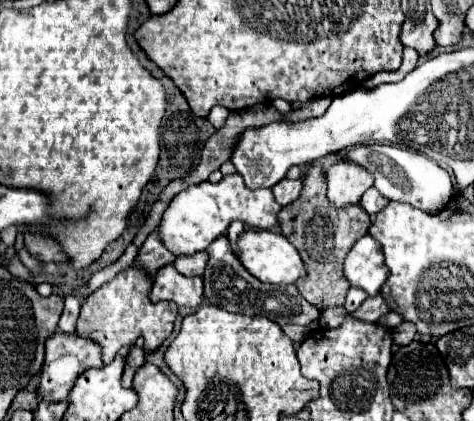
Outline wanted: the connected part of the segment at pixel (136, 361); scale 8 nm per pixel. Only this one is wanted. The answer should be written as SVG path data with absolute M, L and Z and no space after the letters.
M138 340L130 352L128 352L128 358L126 358L126 368L124 368L124 376L122 376L122 384L126 388L132 388L132 376L134 372L146 362L146 350L144 350L144 342Z

